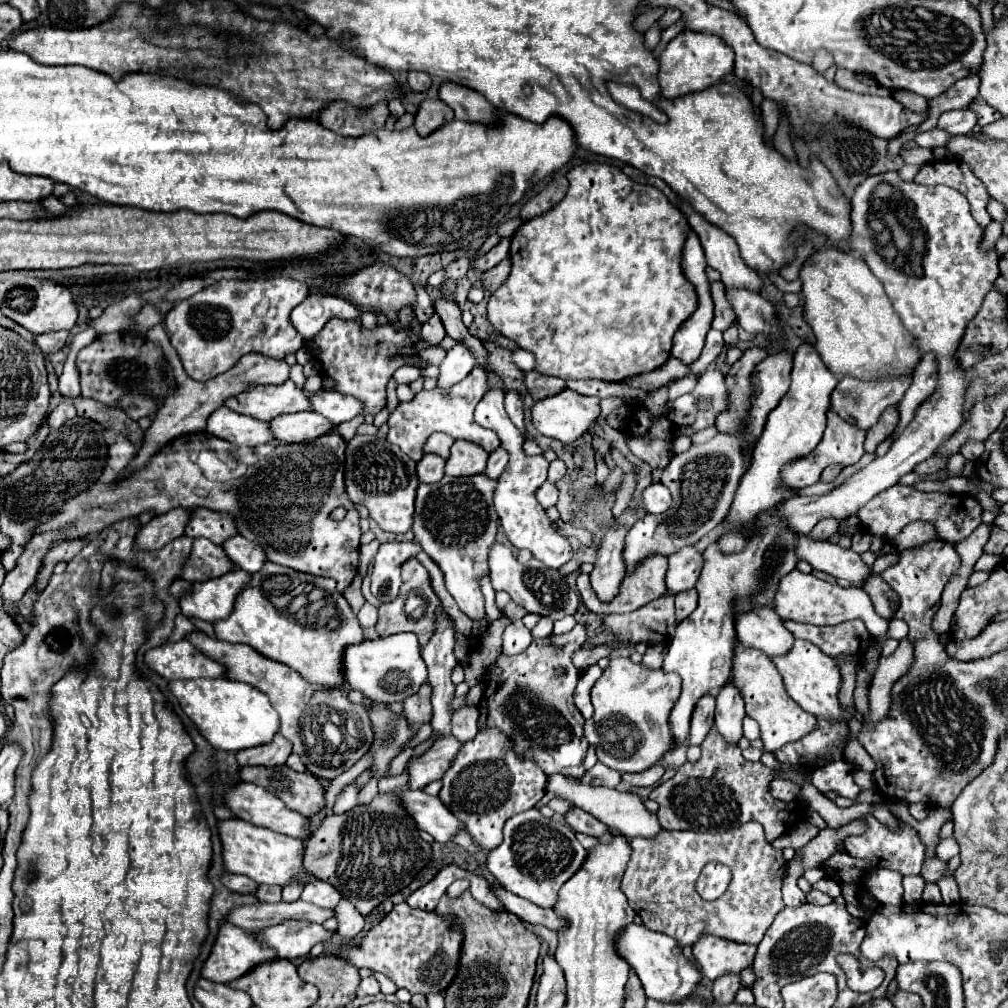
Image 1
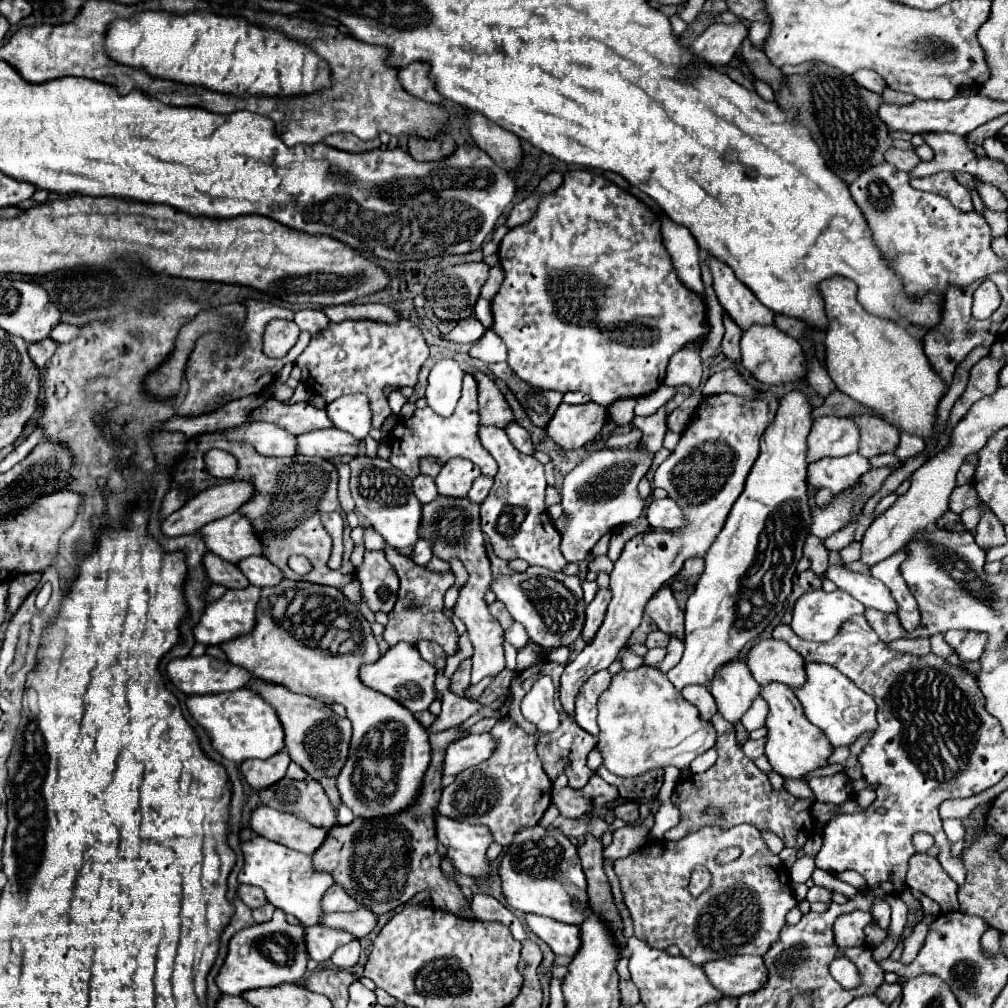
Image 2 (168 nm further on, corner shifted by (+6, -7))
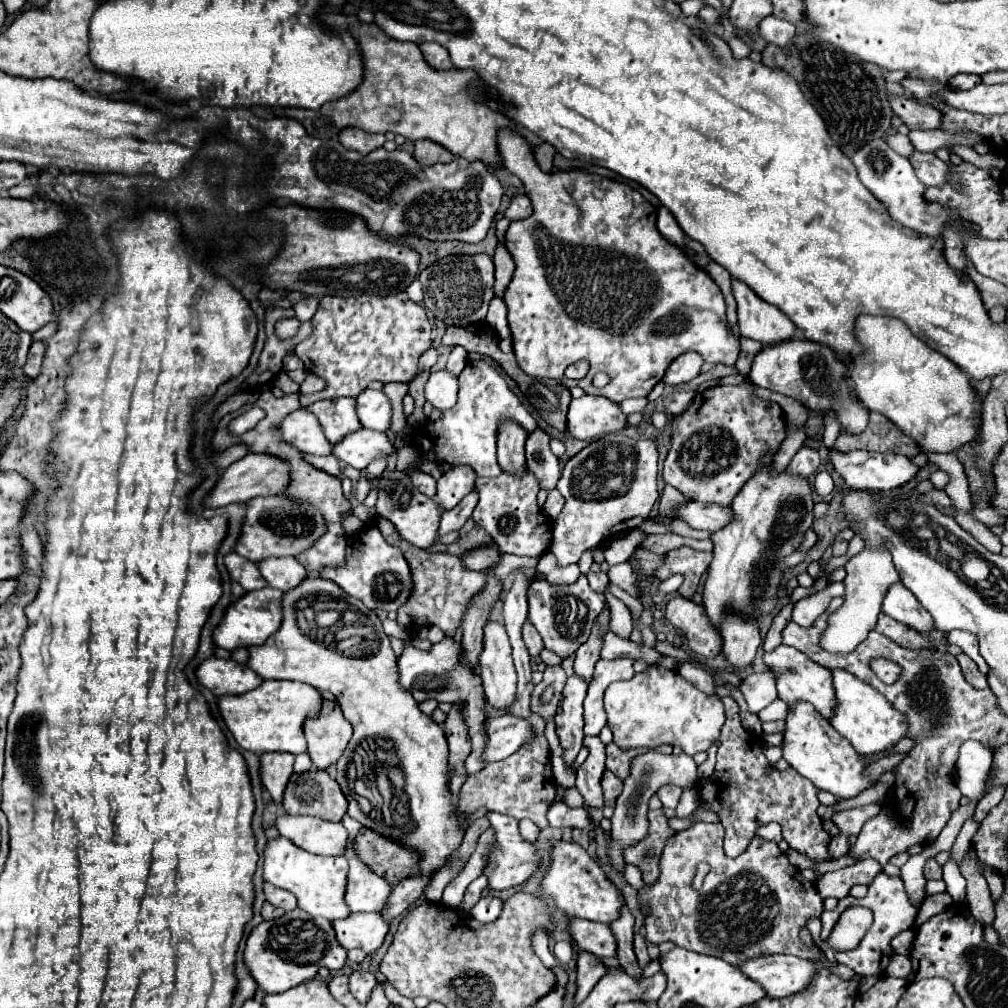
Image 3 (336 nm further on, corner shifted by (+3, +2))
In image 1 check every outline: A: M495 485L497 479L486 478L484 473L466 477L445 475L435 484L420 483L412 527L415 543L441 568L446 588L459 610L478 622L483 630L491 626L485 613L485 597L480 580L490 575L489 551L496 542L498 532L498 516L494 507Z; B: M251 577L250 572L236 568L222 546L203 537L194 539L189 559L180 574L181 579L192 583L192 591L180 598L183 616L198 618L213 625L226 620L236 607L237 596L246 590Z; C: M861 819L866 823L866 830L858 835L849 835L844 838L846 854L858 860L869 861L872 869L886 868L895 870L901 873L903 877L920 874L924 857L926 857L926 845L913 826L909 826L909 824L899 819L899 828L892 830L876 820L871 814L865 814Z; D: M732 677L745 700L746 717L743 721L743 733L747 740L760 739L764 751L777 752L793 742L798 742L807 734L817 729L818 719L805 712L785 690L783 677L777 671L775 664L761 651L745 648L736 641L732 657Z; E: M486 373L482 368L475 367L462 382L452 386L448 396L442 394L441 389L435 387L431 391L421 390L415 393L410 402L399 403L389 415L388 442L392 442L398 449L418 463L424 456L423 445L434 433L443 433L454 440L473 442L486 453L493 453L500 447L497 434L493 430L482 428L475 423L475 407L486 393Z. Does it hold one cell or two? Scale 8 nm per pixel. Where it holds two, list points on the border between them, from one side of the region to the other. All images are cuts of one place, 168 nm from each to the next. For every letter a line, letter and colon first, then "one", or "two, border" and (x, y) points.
A: one
B: two, border (236, 568), (218, 577), (192, 583)
C: one
D: two, border (746, 717), (750, 716), (756, 721), (760, 738)
E: one

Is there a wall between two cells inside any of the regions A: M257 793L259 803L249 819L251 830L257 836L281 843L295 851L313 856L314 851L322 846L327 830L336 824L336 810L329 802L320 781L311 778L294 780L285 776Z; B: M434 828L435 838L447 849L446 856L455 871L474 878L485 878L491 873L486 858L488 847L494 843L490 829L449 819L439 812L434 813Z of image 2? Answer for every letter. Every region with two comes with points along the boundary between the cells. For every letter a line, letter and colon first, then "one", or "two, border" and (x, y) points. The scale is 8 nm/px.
A: two, border (259, 803), (290, 812), (326, 830)
B: one

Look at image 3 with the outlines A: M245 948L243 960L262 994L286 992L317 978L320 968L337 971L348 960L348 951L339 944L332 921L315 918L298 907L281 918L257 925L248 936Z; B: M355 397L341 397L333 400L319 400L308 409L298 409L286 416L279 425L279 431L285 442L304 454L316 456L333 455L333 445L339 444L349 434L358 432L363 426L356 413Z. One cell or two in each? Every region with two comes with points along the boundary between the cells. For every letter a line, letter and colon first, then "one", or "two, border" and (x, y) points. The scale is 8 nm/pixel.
A: one
B: two, border (306, 409), (317, 417), (325, 437), (333, 444)

